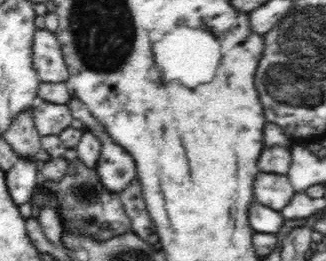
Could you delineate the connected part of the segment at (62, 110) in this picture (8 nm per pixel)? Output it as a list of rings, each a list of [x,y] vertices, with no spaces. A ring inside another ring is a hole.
[[[46,101],[37,102],[31,112],[33,123],[42,136],[59,135],[71,125],[74,118],[67,105],[55,105]]]

